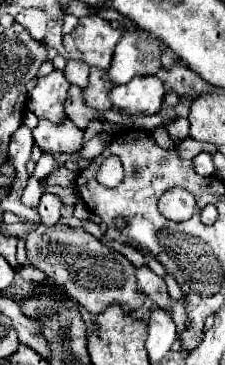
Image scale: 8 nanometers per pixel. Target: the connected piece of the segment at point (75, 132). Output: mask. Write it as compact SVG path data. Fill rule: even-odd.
M69 118L61 124L39 120L33 130L33 138L43 152L67 152L77 154L83 148L83 130L79 130Z

